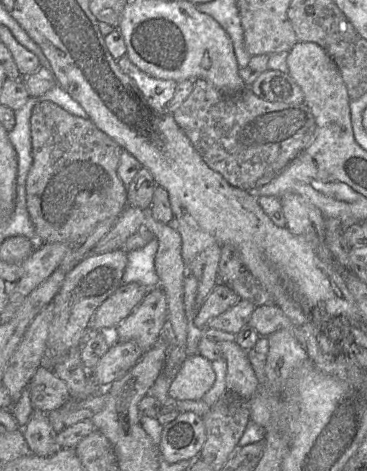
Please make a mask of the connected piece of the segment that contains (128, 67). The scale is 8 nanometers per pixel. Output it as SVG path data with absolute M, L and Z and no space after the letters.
M126 54L117 61L120 69L135 82L148 105L156 112L167 112L167 104L172 100L178 82L146 74Z

